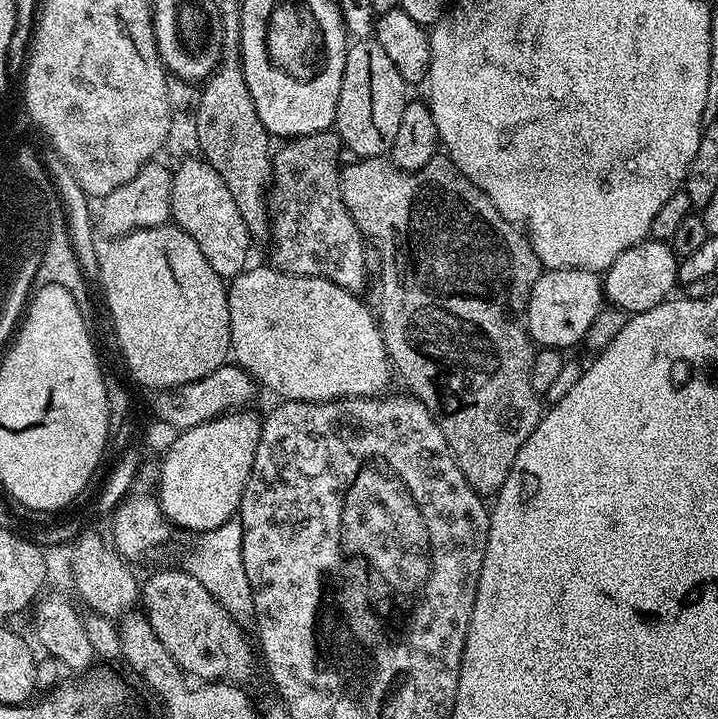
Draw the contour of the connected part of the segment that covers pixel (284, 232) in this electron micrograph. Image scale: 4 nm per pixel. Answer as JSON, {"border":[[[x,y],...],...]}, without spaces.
{"border":[[[335,131],[315,132],[309,136],[289,139],[281,148],[275,149],[272,158],[272,187],[270,189],[270,241],[272,240],[271,263],[281,272],[295,276],[326,278],[346,290],[363,293],[368,280],[368,260],[364,257],[365,237],[352,221],[340,196],[340,170],[342,141]]]}

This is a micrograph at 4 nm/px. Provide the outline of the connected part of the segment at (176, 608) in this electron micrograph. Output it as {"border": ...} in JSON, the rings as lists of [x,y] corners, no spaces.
{"border":[[[187,570],[154,573],[143,581],[140,600],[158,642],[162,642],[183,673],[197,676],[200,682],[244,682],[251,678],[252,667],[258,664],[253,641],[251,644],[244,637],[245,629],[230,618],[220,601]]]}

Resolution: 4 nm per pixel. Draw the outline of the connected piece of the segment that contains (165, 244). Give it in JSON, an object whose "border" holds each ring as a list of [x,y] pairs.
{"border":[[[169,222],[157,228],[143,228],[125,236],[115,237],[109,244],[112,245],[105,252],[103,249],[100,256],[98,281],[100,280],[101,286],[104,287],[104,300],[108,303],[108,312],[112,315],[112,328],[116,331],[116,344],[120,347],[121,354],[124,355],[124,364],[128,367],[129,374],[144,388],[167,390],[206,378],[211,372],[221,368],[229,359],[232,351],[228,284],[225,277],[218,275],[214,266],[210,266],[210,262],[206,262],[202,250],[198,250],[198,242],[194,242],[194,238],[190,238],[190,234],[186,234],[181,228],[177,228],[175,223]]]}

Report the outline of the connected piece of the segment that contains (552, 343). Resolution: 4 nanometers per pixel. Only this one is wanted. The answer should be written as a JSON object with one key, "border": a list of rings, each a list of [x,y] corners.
{"border":[[[549,268],[541,271],[528,299],[528,334],[540,348],[569,350],[585,339],[590,324],[605,304],[604,285],[597,273],[573,268]]]}

